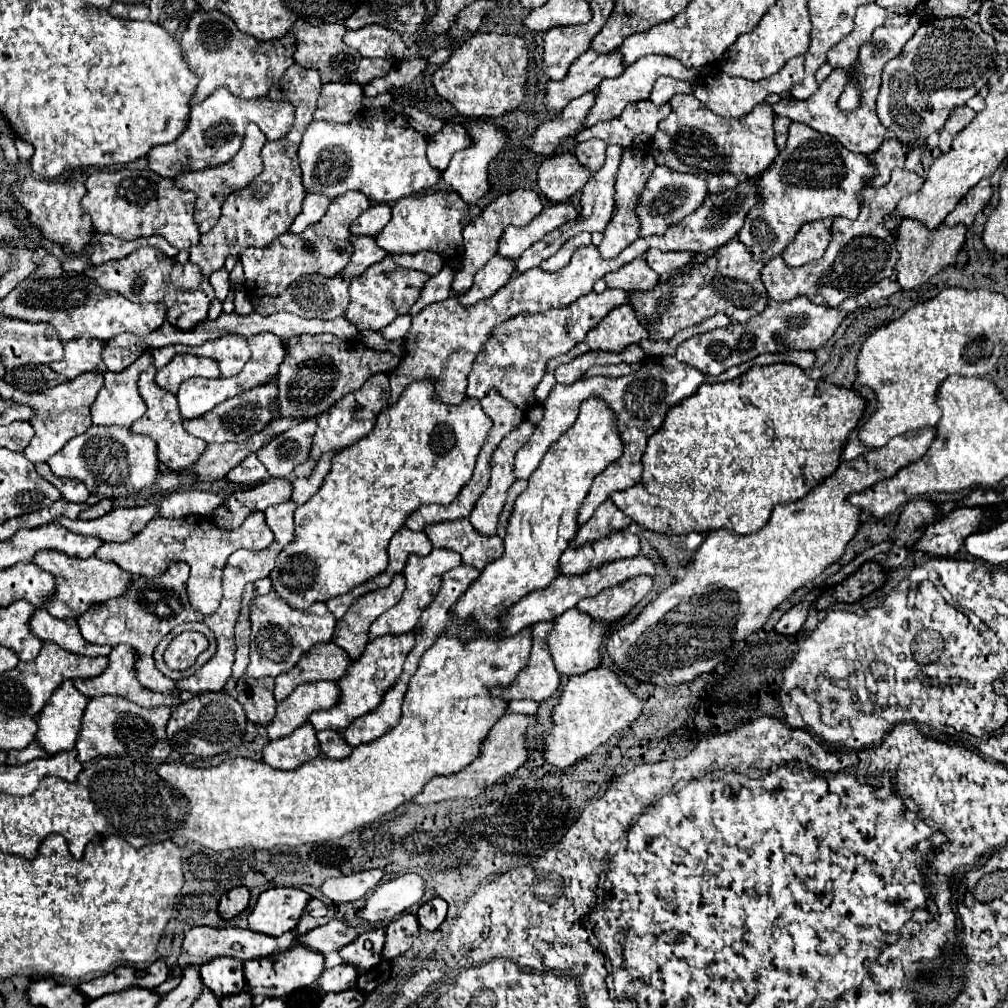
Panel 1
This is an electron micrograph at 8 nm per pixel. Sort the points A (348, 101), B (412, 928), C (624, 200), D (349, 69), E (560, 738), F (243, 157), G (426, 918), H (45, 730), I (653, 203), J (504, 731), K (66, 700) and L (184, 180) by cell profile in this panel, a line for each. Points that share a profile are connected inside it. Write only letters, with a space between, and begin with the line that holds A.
A
B
C
D
E
F L
G
H K
I
J

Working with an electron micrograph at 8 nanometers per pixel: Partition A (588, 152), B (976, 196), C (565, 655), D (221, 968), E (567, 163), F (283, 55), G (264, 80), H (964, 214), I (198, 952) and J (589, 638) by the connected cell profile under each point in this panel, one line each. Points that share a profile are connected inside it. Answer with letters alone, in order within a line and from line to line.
A
B H
C J
D
E
F G
I

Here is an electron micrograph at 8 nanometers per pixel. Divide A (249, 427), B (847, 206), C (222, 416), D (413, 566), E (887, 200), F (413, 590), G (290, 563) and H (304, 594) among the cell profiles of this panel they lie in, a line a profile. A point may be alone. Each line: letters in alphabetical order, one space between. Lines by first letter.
A C
B
D F
E
G H

